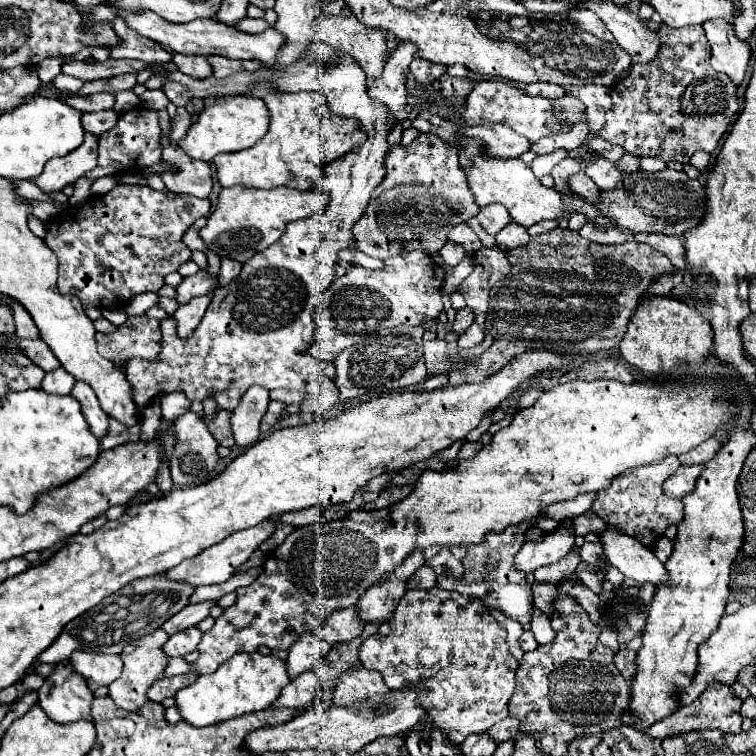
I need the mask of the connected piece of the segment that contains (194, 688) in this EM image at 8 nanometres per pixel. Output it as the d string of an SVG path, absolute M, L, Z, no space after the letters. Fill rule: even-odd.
M235 653L231 659L227 659L221 667L217 667L215 673L199 675L197 681L181 691L177 691L177 709L183 715L187 723L193 723L197 727L221 723L227 719L233 719L237 715L253 713L271 707L271 703L279 697L281 689L289 685L289 675L285 669L285 661L273 657L273 655L261 655L255 653Z

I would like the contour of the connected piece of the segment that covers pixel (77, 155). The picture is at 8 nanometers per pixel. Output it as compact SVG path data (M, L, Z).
M85 133L85 139L77 151L71 151L63 157L53 157L45 165L45 171L33 179L45 193L61 191L65 185L73 185L81 175L91 171L97 165L97 137Z

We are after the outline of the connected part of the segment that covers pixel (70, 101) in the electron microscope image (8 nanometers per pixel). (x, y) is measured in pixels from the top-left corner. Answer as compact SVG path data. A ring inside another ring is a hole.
M97 93L89 97L67 97L67 105L79 109L79 111L103 111L103 109L113 109L115 105L115 95L113 93Z

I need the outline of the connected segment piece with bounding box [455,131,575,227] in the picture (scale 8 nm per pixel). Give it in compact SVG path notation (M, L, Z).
M455 133L459 141L459 167L463 169L469 189L475 195L477 205L485 203L501 203L507 207L511 219L523 227L531 227L541 219L565 219L573 215L575 211L569 211L563 207L563 195L555 191L553 187L545 187L527 167L521 159L501 159L501 157L491 157L483 151L481 139L467 137L463 133Z

